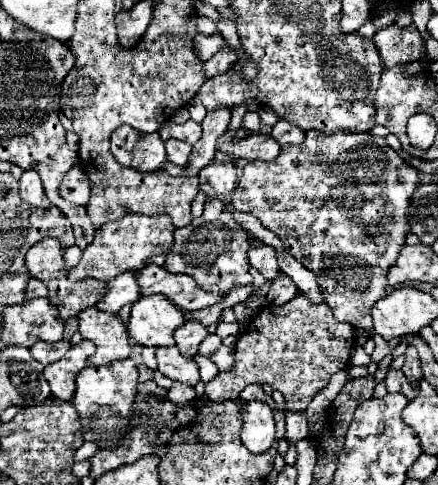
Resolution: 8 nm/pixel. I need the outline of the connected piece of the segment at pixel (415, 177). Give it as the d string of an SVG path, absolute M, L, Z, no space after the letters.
M309 129L301 145L283 145L279 157L271 163L247 163L231 193L231 205L237 211L253 213L263 227L283 241L285 249L303 263L303 267L317 275L317 283L325 291L325 303L331 305L337 321L369 329L373 335L371 309L387 295L387 269L395 263L411 231L407 225L407 205L411 205L415 187L419 187L419 171L405 163L397 151L387 145L385 137L349 131L325 135Z

